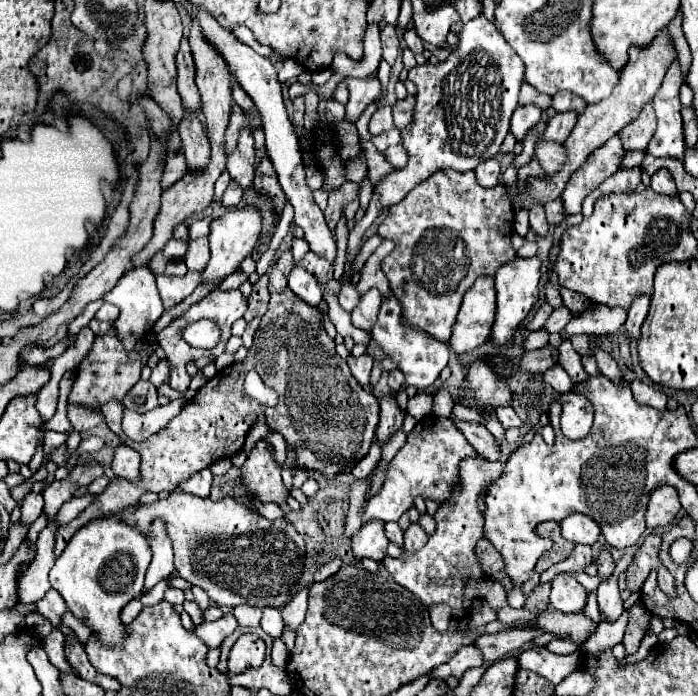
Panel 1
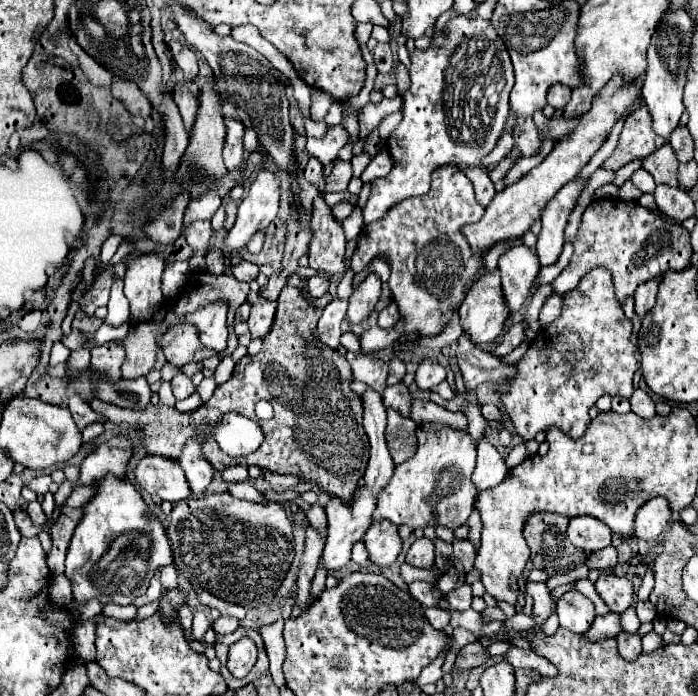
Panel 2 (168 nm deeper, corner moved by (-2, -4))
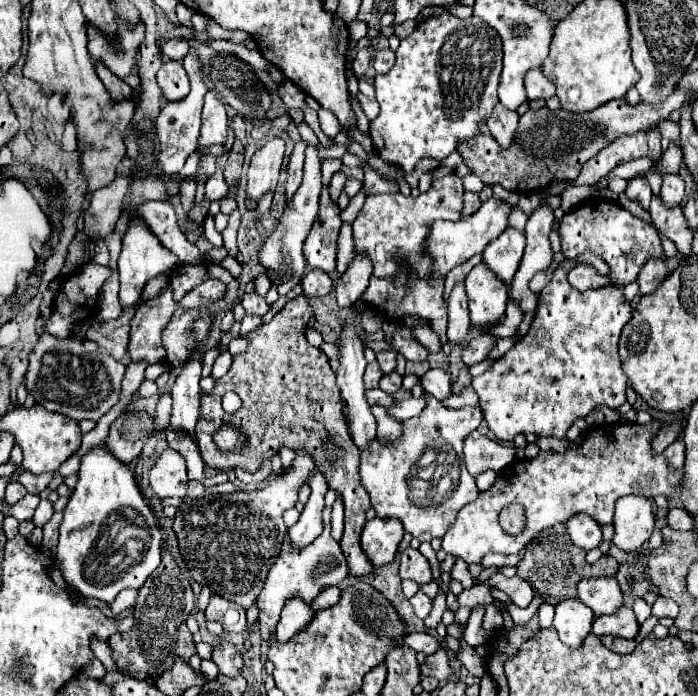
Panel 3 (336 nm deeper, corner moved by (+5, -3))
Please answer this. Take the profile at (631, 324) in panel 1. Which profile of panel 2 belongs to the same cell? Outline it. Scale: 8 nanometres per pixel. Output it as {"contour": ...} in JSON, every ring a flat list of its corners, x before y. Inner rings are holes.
{"contour":[[651,279,651,281,637,287,637,291,635,291,635,313,639,319,643,319,647,315,647,311,651,311,655,307,659,281,661,279]]}

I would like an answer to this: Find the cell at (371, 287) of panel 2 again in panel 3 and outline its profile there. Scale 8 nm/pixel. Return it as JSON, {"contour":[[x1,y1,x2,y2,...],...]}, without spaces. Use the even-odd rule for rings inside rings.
{"contour":[[354,254,346,272,336,280,334,292,340,308,350,308,360,300,362,292,368,288,368,280,372,276,372,262,368,262,366,254]]}

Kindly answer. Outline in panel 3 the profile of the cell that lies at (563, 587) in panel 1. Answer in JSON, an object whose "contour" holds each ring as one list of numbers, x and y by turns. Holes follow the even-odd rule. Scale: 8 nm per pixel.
{"contour":[[562,600,560,604,556,604,554,628,568,648,582,646,584,638,592,630,592,622,594,612,580,600]]}

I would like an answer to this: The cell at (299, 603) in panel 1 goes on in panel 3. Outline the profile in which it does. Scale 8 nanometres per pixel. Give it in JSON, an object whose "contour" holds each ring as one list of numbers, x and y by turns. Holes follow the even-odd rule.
{"contour":[[316,470,316,474,310,478,312,494,306,502,300,520,290,528,290,538,296,548,308,546,312,538,318,538,322,534,322,508,324,508,324,494,328,492,328,482,324,482,324,474]]}

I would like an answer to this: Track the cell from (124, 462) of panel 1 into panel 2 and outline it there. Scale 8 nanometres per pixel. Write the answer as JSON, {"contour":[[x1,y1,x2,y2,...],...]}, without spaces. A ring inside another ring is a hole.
{"contour":[[147,455,137,463,133,473,141,489,145,489,151,495,159,495,165,501,175,503,179,499,191,497,179,463,173,463,171,459]]}

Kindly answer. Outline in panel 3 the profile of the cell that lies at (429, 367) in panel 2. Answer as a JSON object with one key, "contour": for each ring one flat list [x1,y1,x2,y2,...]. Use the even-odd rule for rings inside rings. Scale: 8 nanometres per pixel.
{"contour":[[428,370,422,378,420,384,428,394,432,394,438,400,444,400,446,396,452,394,452,378,444,370]]}

